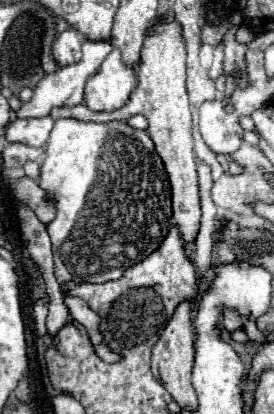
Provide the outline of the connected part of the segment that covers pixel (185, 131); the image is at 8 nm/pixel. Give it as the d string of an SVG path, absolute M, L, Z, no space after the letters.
M159 16L151 30L147 32L141 48L141 60L137 64L139 88L133 92L129 102L113 112L93 112L85 104L73 108L53 108L51 118L79 118L79 120L127 120L135 114L143 114L149 122L149 136L155 142L157 154L161 156L173 192L173 218L179 226L179 232L185 242L193 242L199 232L201 206L199 206L199 186L197 186L197 160L193 152L193 134L191 134L191 108L185 88L185 38L181 24L177 20L167 22L165 16Z

